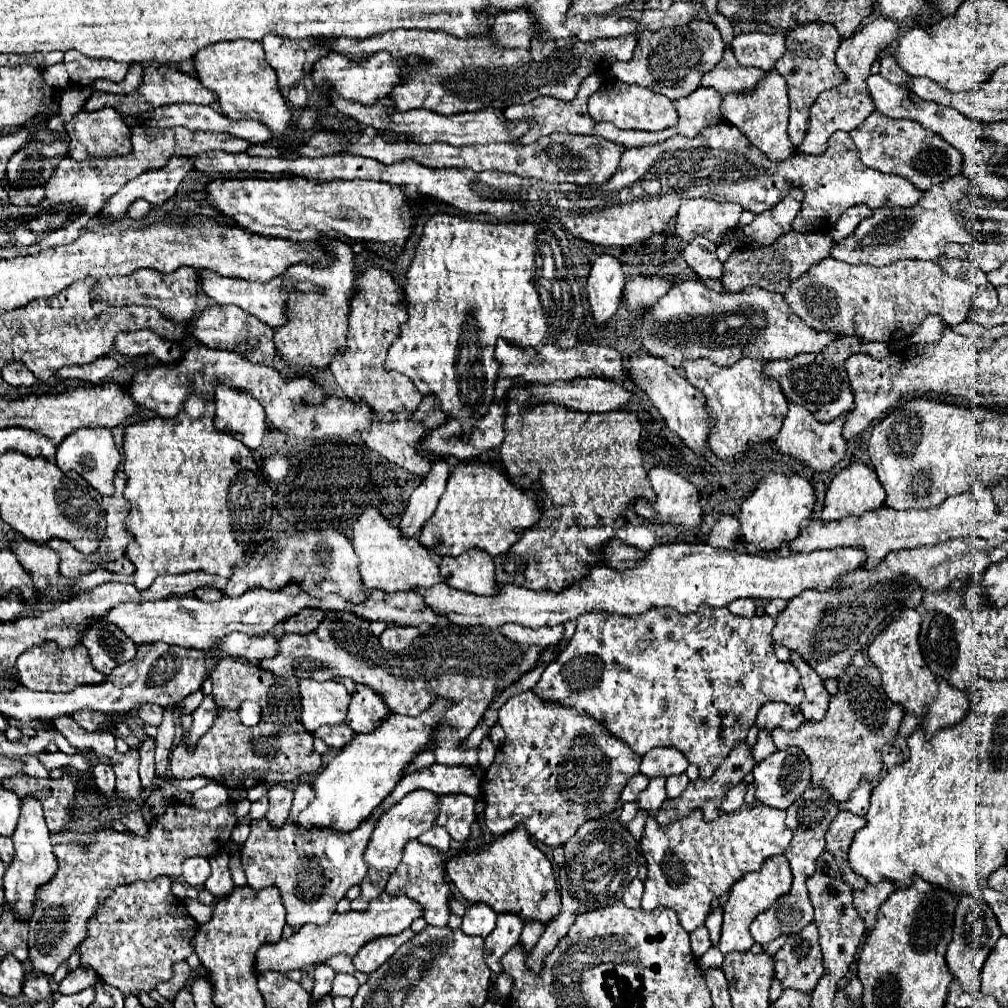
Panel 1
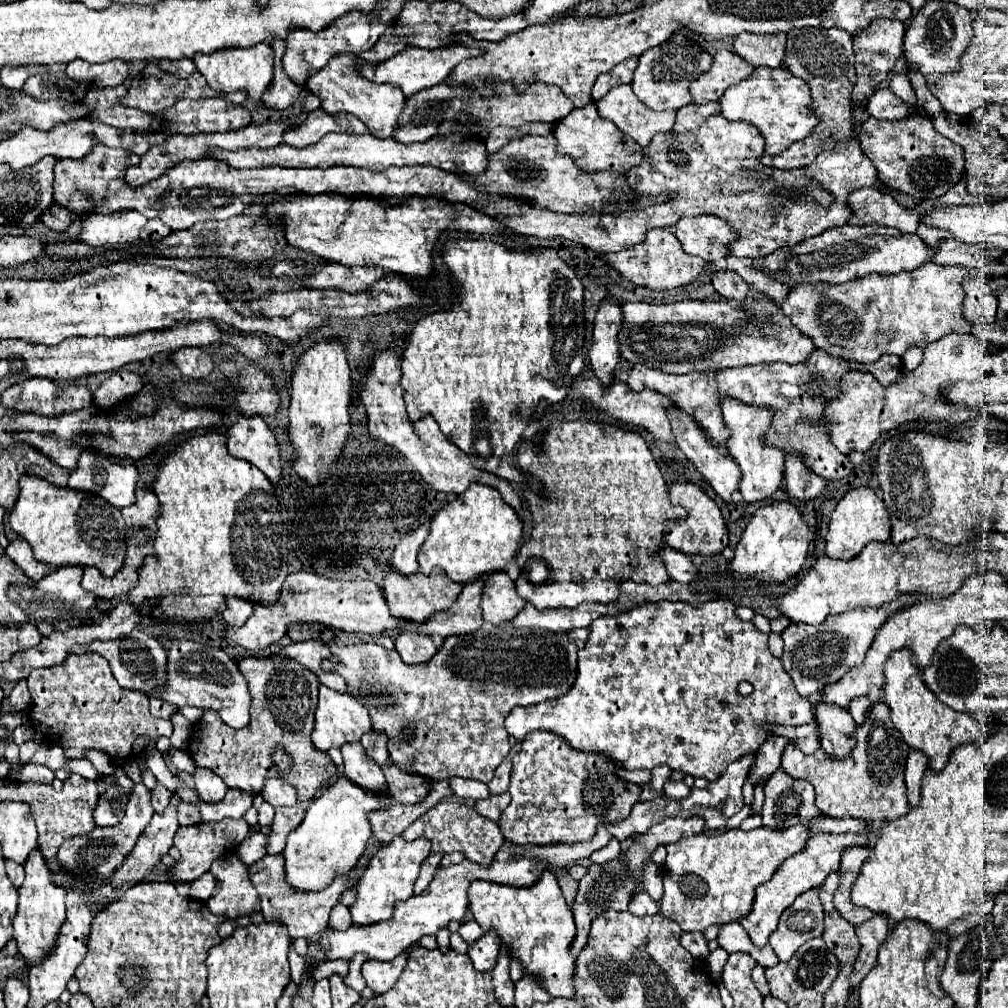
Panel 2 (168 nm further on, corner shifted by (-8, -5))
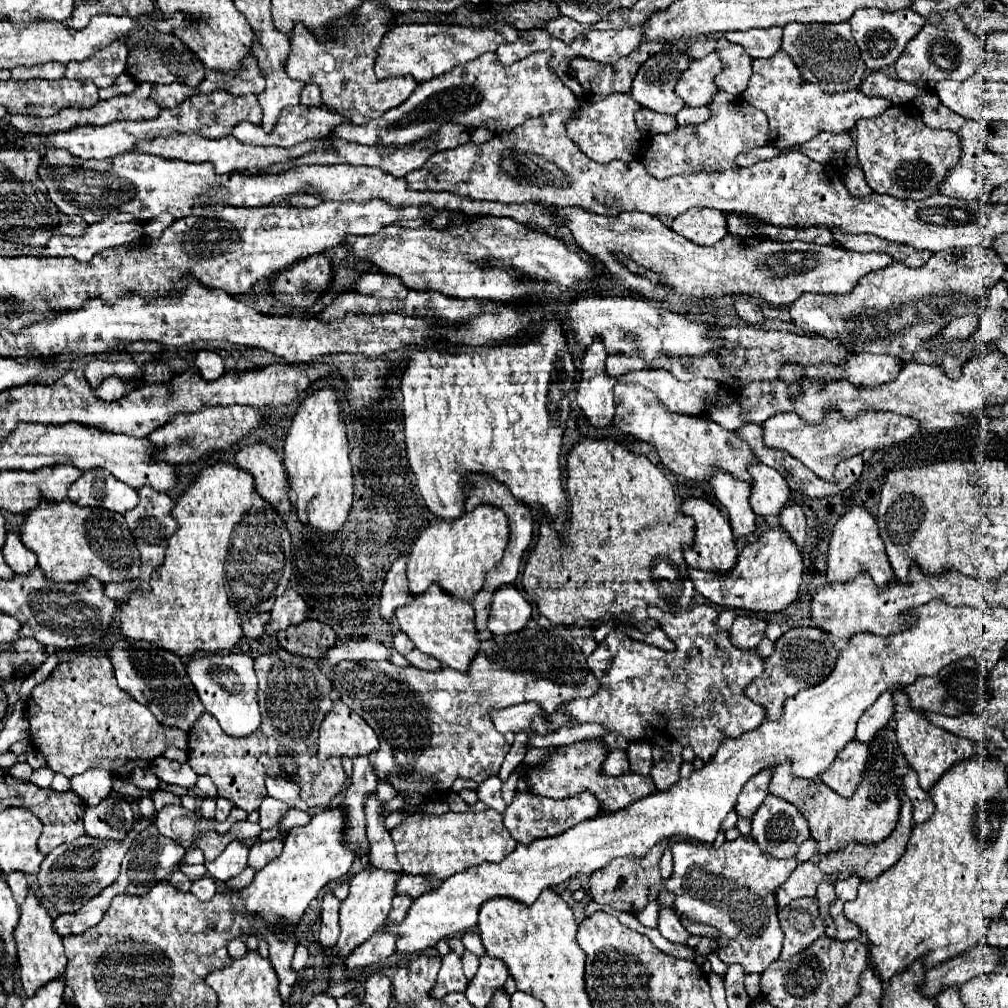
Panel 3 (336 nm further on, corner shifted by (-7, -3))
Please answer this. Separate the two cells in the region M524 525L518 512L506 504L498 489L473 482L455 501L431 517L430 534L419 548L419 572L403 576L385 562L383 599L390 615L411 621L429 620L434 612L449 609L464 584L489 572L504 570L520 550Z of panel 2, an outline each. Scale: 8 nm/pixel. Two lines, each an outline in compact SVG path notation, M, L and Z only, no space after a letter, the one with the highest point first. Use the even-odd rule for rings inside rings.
M473 482L455 501L442 506L431 517L430 534L419 548L419 572L446 572L458 584L484 577L489 572L504 570L520 550L524 525L518 512L506 504L498 489Z
M385 562L385 574L383 579L383 599L386 600L390 615L411 621L423 622L429 620L434 612L449 609L461 591L463 585L451 581L446 572L433 571L431 574L421 572L413 573L413 576L403 576L393 570L390 562Z

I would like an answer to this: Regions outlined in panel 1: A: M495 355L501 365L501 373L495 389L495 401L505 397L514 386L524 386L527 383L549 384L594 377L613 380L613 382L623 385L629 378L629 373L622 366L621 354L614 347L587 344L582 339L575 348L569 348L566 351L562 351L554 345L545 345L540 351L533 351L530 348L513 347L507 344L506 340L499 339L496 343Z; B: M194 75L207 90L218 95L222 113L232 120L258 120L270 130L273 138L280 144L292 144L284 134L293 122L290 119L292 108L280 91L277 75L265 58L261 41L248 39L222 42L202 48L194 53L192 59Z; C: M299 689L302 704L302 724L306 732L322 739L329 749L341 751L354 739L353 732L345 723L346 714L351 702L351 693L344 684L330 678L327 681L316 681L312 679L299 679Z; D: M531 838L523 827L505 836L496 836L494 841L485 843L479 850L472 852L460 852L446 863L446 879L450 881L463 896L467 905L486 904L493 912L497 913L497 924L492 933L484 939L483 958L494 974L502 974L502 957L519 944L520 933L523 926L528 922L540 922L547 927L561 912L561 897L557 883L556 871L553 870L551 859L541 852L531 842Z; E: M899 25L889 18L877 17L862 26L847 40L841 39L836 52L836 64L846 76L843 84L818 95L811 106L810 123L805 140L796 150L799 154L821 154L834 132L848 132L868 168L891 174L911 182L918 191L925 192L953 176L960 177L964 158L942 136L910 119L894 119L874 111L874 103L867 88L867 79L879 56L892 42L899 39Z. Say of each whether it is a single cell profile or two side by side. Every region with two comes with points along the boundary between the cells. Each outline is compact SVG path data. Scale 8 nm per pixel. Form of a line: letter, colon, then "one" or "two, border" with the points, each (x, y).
A: one
B: one
C: two, border (345, 723), (321, 726), (312, 734)
D: two, border (497, 913), (510, 912), (515, 914), (524, 923)
E: two, border (873, 110), (861, 123), (849, 133)

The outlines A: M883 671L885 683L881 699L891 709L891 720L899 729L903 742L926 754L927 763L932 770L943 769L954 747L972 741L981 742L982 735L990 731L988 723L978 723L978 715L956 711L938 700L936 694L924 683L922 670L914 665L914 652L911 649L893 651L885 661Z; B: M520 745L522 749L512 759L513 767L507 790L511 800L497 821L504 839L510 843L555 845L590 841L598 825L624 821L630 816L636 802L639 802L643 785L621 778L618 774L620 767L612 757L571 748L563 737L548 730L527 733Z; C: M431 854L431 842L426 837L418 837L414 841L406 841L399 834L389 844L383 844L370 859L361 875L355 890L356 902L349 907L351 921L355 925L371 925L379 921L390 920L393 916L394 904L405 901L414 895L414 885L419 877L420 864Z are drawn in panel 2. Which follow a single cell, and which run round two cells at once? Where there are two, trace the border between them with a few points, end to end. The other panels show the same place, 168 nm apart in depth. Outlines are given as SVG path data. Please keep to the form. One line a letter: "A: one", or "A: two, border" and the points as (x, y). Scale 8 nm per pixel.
A: one
B: one
C: one

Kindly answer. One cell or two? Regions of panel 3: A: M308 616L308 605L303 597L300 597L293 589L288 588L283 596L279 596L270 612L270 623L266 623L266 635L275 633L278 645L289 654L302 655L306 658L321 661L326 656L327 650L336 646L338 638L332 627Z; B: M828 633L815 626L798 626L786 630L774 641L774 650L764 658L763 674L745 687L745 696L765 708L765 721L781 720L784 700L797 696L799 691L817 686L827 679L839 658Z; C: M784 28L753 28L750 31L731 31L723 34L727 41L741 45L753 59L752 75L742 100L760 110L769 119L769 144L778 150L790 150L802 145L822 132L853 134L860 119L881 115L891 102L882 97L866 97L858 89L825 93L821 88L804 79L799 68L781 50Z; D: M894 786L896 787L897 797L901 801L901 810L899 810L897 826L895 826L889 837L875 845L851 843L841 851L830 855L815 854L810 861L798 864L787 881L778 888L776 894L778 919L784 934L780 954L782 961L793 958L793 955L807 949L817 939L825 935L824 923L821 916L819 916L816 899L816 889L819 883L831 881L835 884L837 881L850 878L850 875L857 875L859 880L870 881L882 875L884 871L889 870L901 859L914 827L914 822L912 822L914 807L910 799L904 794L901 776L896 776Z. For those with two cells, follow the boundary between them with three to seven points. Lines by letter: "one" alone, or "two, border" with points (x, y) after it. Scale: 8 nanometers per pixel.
A: two, border (307, 617), (297, 624), (292, 624), (286, 629), (278, 630), (275, 633)
B: one
C: two, border (779, 47), (768, 57), (753, 59)
D: two, border (815, 898), (803, 896), (778, 908)

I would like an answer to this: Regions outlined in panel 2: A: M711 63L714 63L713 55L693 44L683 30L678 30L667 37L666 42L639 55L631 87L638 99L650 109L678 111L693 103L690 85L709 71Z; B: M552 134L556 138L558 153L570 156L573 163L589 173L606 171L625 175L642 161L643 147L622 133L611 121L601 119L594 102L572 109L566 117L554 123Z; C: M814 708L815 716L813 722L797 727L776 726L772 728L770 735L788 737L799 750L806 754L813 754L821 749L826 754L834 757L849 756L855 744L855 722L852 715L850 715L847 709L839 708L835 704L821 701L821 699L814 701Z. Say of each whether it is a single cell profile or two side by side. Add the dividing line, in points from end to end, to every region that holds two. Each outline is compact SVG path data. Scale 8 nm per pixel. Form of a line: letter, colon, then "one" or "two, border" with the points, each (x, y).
A: one
B: one
C: two, border (814, 720), (818, 734), (820, 748)

